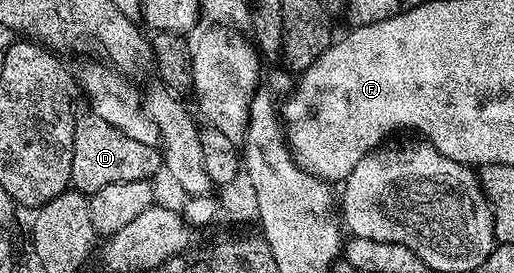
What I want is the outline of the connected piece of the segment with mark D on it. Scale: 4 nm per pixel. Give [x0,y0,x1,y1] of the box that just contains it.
[71,109,163,196]

